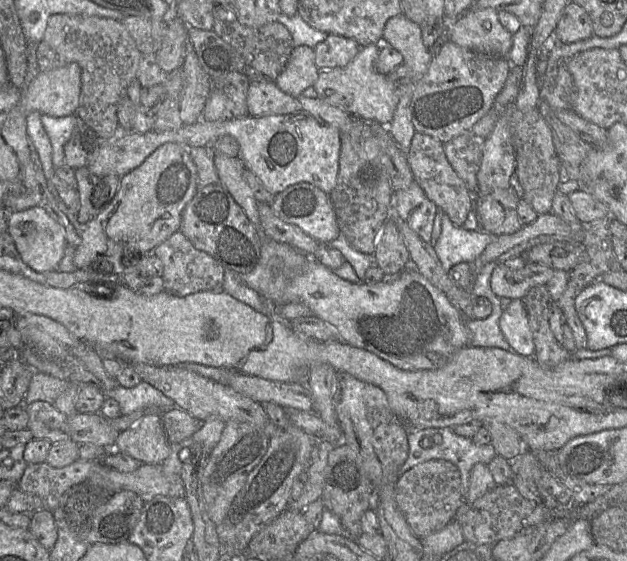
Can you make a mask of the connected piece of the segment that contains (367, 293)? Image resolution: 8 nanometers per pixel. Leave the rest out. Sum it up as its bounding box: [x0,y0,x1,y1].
[213,150,469,371]

